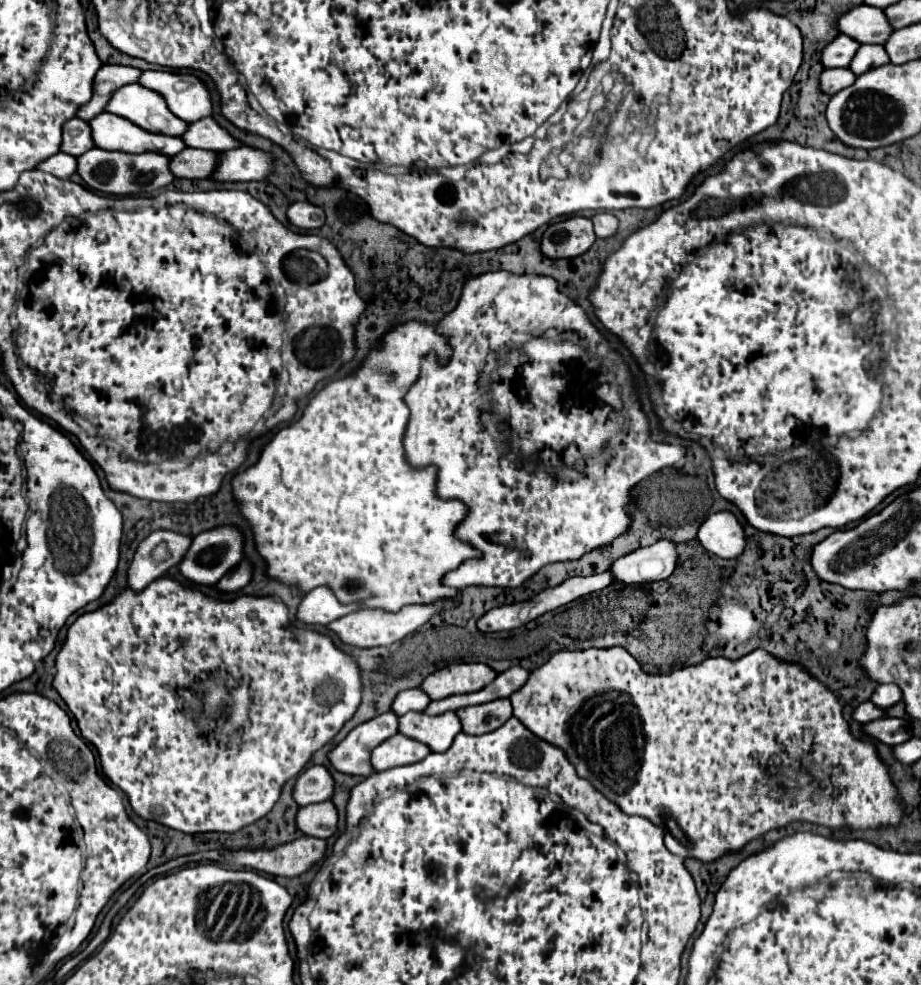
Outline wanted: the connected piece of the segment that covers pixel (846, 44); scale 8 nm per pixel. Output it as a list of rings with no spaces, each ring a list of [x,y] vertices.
[[[838,35],[824,51],[822,51],[822,65],[824,67],[848,67],[854,59],[860,43],[850,39],[848,35]]]

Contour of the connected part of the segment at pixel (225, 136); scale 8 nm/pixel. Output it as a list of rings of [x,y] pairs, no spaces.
[[[214,117],[190,123],[188,131],[184,133],[184,139],[188,147],[208,149],[208,151],[228,151],[242,145],[242,141],[234,139],[228,133],[228,129],[224,129]]]

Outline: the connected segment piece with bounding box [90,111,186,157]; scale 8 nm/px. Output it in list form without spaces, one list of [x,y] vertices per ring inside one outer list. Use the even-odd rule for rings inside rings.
[[[108,111],[92,119],[90,127],[92,127],[94,145],[108,151],[132,151],[132,153],[160,151],[162,155],[174,157],[186,149],[182,137],[144,131],[130,119],[122,119],[120,115]]]

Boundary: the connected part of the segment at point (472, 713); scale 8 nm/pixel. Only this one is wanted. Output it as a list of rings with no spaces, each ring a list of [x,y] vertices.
[[[496,699],[490,703],[464,707],[456,711],[462,721],[462,731],[470,735],[484,735],[500,725],[504,725],[512,717],[512,703],[510,699]]]

